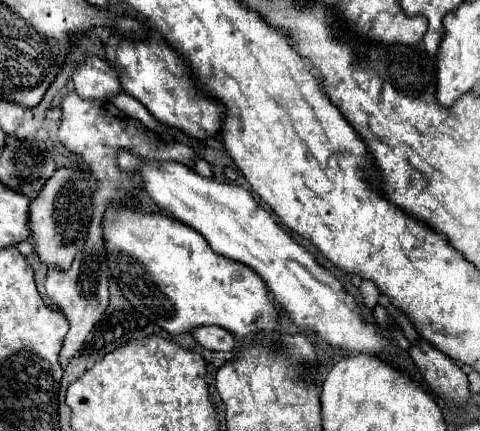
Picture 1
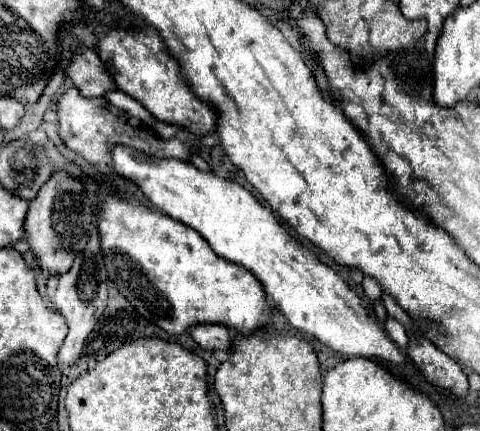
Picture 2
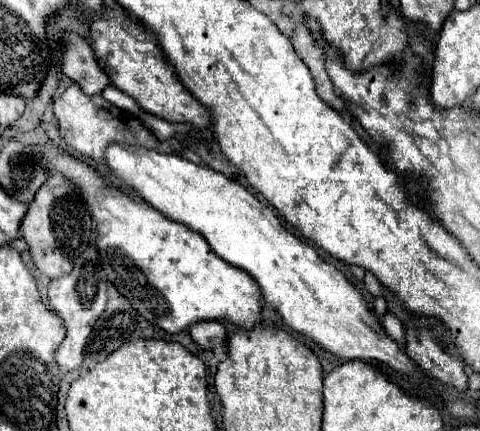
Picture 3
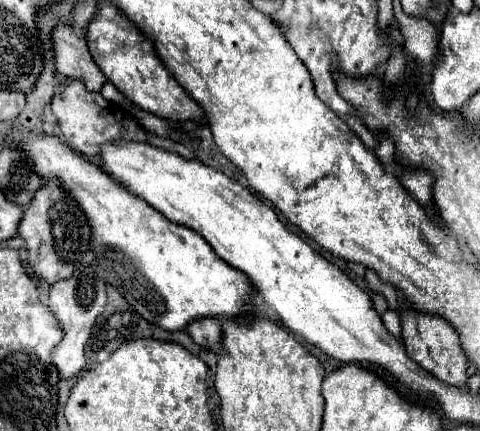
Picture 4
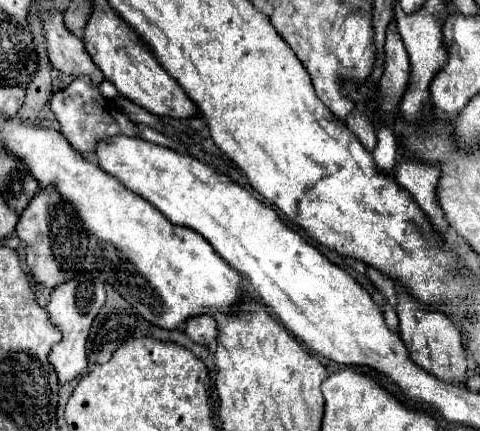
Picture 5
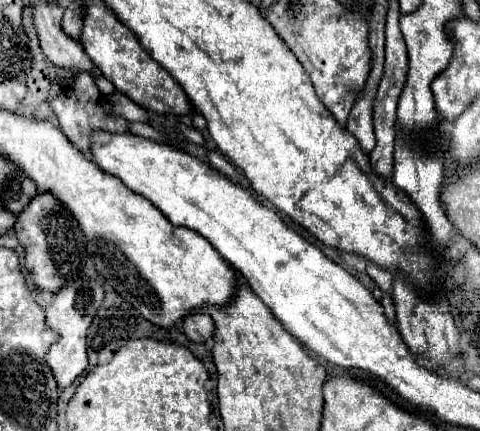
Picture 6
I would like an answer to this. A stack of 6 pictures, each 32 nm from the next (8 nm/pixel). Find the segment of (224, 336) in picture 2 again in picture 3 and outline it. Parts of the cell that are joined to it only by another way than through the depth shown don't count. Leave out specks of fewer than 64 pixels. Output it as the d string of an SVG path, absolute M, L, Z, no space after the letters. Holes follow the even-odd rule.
M198 322L190 326L190 336L198 346L206 350L214 350L218 346L226 346L228 330L222 322Z

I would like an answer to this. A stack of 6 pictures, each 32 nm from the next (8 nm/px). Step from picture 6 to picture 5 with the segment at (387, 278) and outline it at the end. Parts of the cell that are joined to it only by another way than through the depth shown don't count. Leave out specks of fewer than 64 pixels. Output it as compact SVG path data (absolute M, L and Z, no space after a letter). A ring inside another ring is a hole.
M368 268L368 270L366 270L366 276L368 276L368 280L374 284L374 288L386 296L388 304L394 306L394 304L396 304L396 286L394 286L394 282L392 282L390 278L386 278L382 272L374 270L374 268Z

